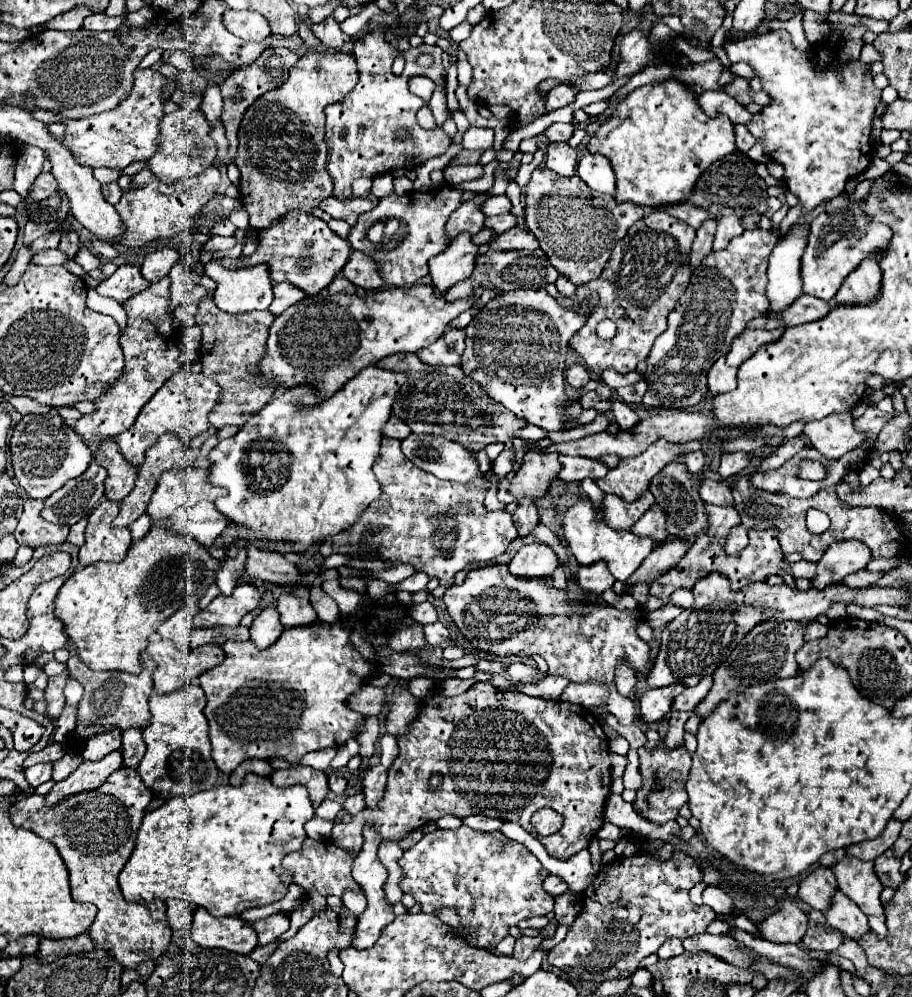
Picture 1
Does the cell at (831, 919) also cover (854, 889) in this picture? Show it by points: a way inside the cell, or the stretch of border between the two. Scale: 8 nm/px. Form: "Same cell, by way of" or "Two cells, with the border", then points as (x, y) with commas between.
Two cells, with the border (838, 889), (846, 894), (850, 900), (853, 900), (858, 905), (858, 908), (866, 914), (871, 929)

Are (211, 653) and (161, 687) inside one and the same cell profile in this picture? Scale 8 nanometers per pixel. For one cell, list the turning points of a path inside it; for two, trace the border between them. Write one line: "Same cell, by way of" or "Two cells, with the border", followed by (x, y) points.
Same cell, by way of (175, 681)

